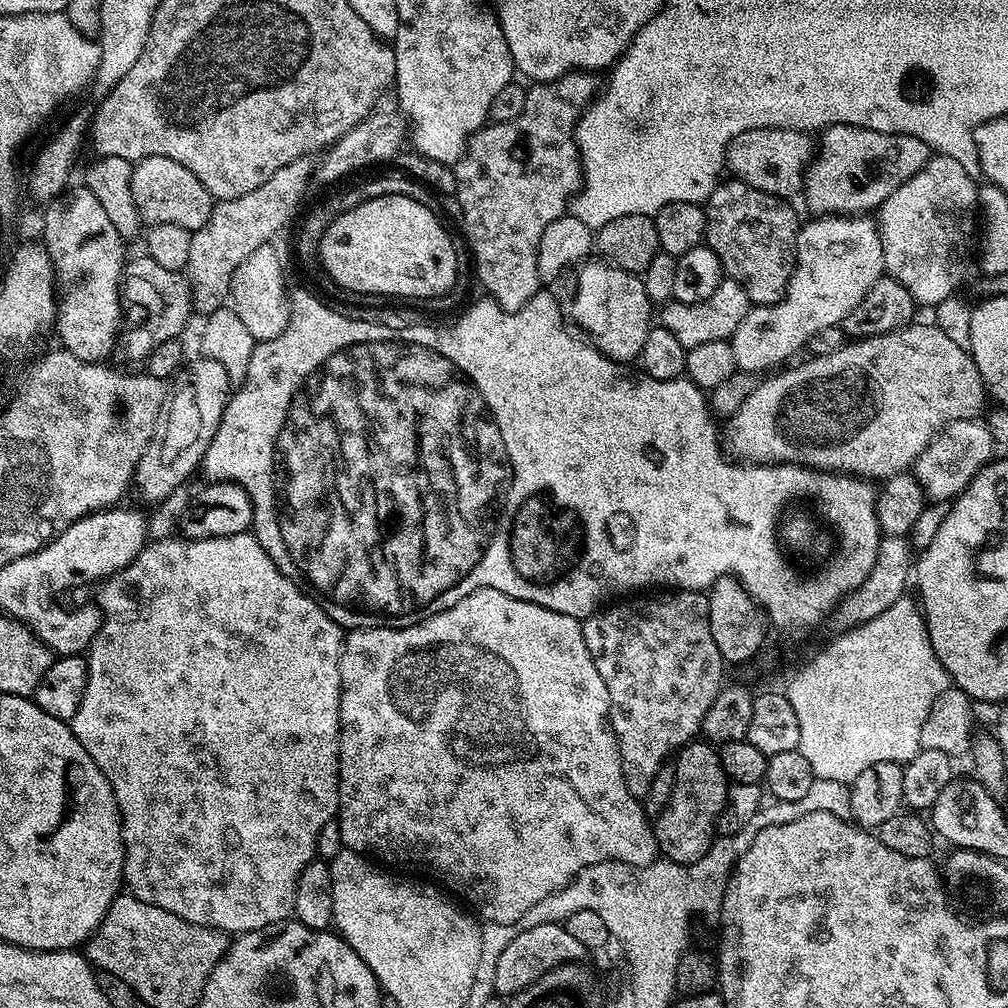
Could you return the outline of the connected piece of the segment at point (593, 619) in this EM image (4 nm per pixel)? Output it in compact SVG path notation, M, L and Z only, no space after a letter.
M668 590L649 596L652 596L649 600L628 598L625 604L601 607L583 621L586 650L590 650L590 658L594 658L594 666L598 666L602 682L606 682L612 703L610 723L618 742L624 781L628 793L637 798L648 793L654 774L658 774L663 764L669 763L684 745L693 743L701 735L706 710L714 706L714 698L718 698L726 683L726 662L710 630L708 596L703 591L683 590Z

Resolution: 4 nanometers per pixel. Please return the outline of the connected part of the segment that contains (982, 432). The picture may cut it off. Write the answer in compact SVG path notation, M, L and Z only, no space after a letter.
M983 419L955 420L943 428L922 450L914 465L916 481L932 502L952 502L968 489L968 484L994 458L996 439Z

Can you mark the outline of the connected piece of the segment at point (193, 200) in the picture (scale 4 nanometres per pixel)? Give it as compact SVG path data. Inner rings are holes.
M147 156L135 161L130 190L134 194L134 206L138 206L138 214L145 225L169 224L182 226L194 233L206 222L212 213L214 199L207 192L202 182L186 167L180 166L171 158Z

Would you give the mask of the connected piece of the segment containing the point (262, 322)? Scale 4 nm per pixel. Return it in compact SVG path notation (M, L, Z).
M263 244L250 258L246 258L234 270L230 307L242 318L246 330L256 341L273 340L286 330L290 322L290 284L284 281L284 264L272 244Z

